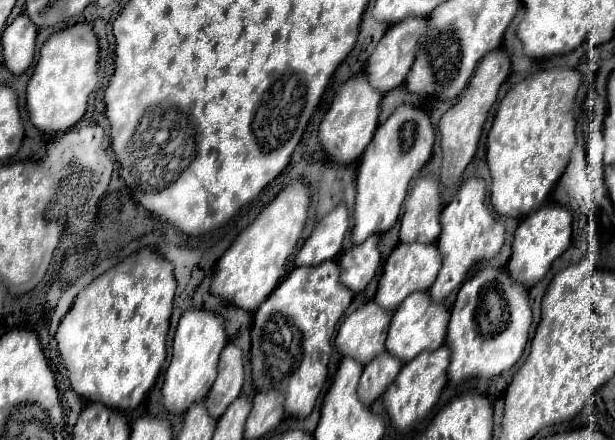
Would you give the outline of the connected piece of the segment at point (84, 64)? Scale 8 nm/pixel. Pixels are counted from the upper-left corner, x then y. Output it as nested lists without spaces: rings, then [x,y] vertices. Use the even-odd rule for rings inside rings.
[[[77,23],[51,35],[39,53],[35,71],[27,83],[27,111],[31,123],[43,133],[59,133],[73,127],[87,109],[87,99],[97,87],[99,41],[89,23]]]

